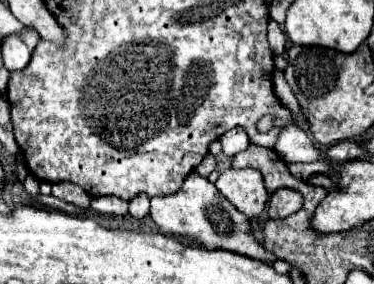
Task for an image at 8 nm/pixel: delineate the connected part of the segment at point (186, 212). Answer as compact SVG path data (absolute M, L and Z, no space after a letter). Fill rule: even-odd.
M195 171L189 173L183 187L165 197L151 197L151 219L165 235L179 235L185 239L195 241L199 247L207 249L225 249L239 255L247 255L251 259L273 263L278 260L273 257L253 235L249 217L243 215L237 207L233 207L213 183L209 183L205 177L197 175Z

